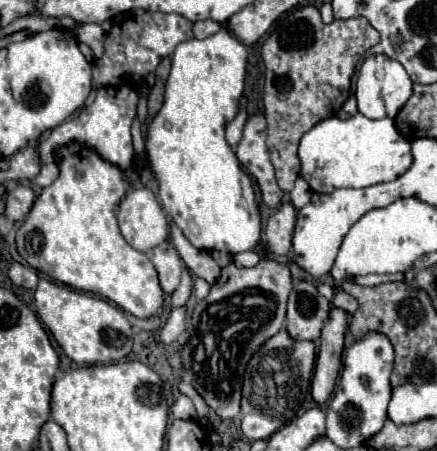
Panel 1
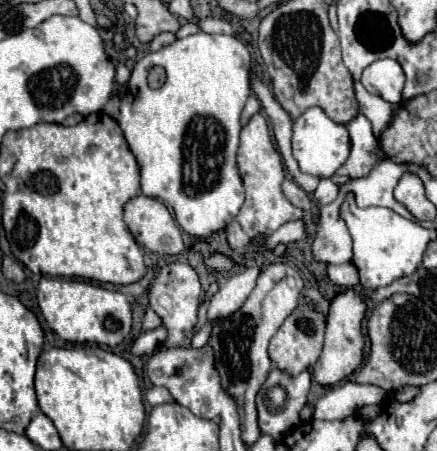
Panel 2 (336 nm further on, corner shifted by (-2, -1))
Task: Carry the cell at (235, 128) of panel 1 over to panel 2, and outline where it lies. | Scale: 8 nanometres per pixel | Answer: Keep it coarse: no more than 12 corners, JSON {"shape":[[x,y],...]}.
{"shape":[[250,95],[242,111],[242,125],[260,111],[260,101]]}

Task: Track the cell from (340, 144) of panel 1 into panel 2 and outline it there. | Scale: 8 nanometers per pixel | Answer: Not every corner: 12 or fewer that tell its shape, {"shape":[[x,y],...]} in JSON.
{"shape":[[310,107],[292,125],[302,173],[334,183],[350,153],[346,125]]}

